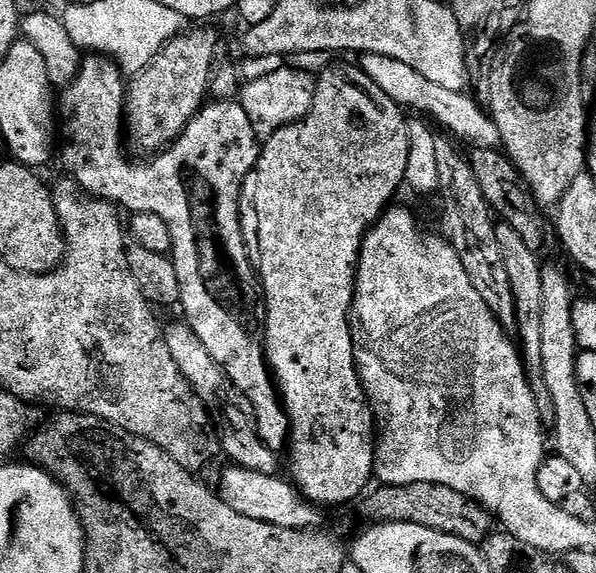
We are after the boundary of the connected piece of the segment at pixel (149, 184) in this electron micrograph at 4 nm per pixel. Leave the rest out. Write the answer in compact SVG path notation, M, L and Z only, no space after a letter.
M90 53L79 62L77 77L73 83L66 84L56 107L60 120L60 159L62 155L65 174L87 195L107 199L126 213L156 213L156 217L163 219L164 225L172 229L172 258L176 265L176 277L180 277L180 307L186 310L185 322L190 324L196 337L204 341L204 349L208 349L208 353L212 353L222 366L227 380L233 386L235 383L250 402L249 410L259 435L268 440L271 448L281 448L288 416L270 364L266 362L260 279L252 262L251 248L250 251L246 248L246 235L242 232L242 186L256 165L260 150L260 140L252 129L252 121L248 121L248 113L244 113L241 102L229 99L207 102L182 134L151 158L154 159L151 163L129 163L122 152L127 86L122 68L113 59Z

